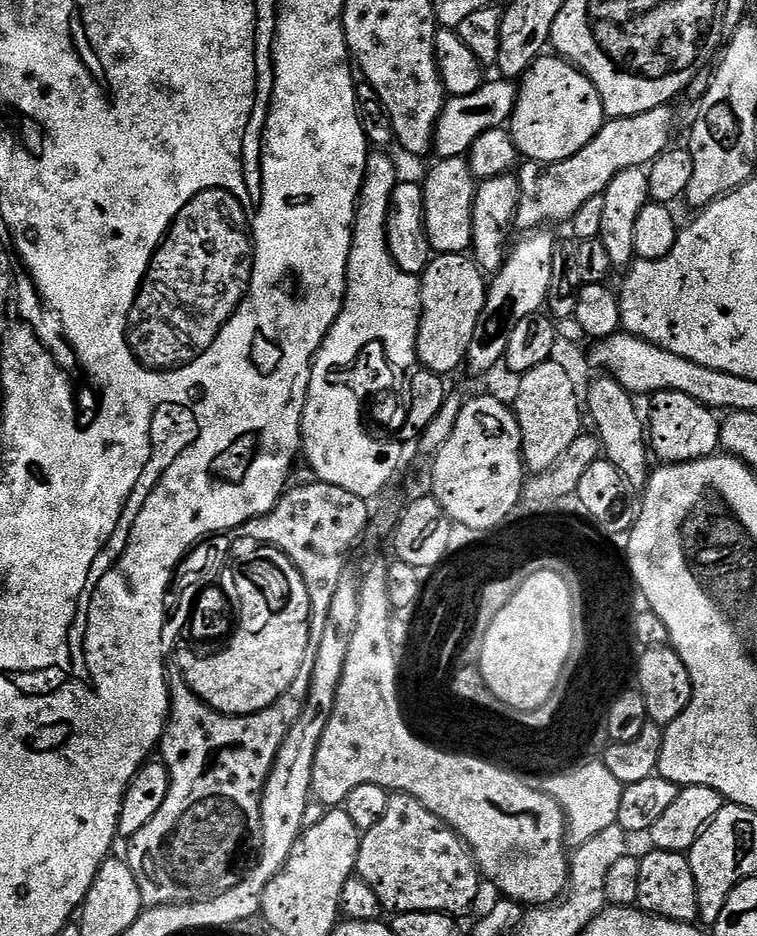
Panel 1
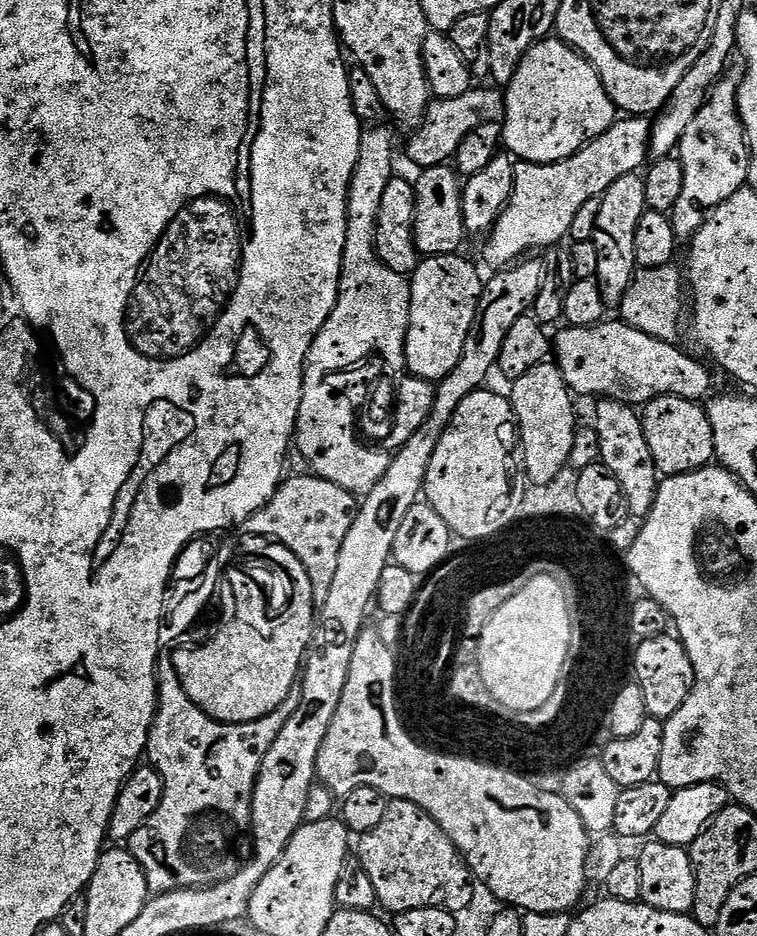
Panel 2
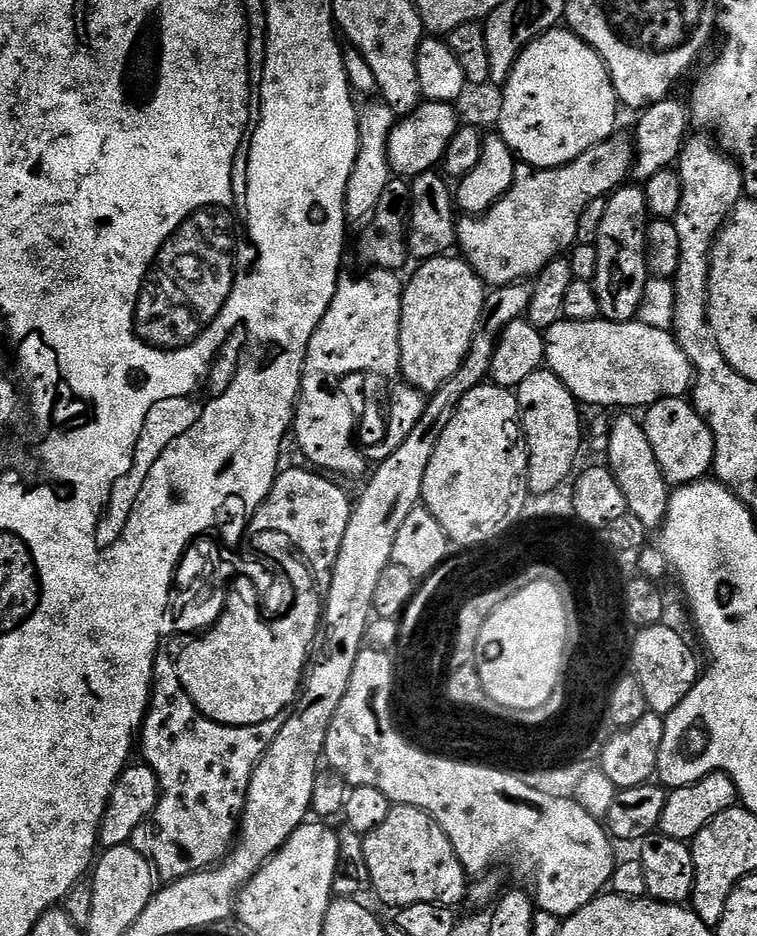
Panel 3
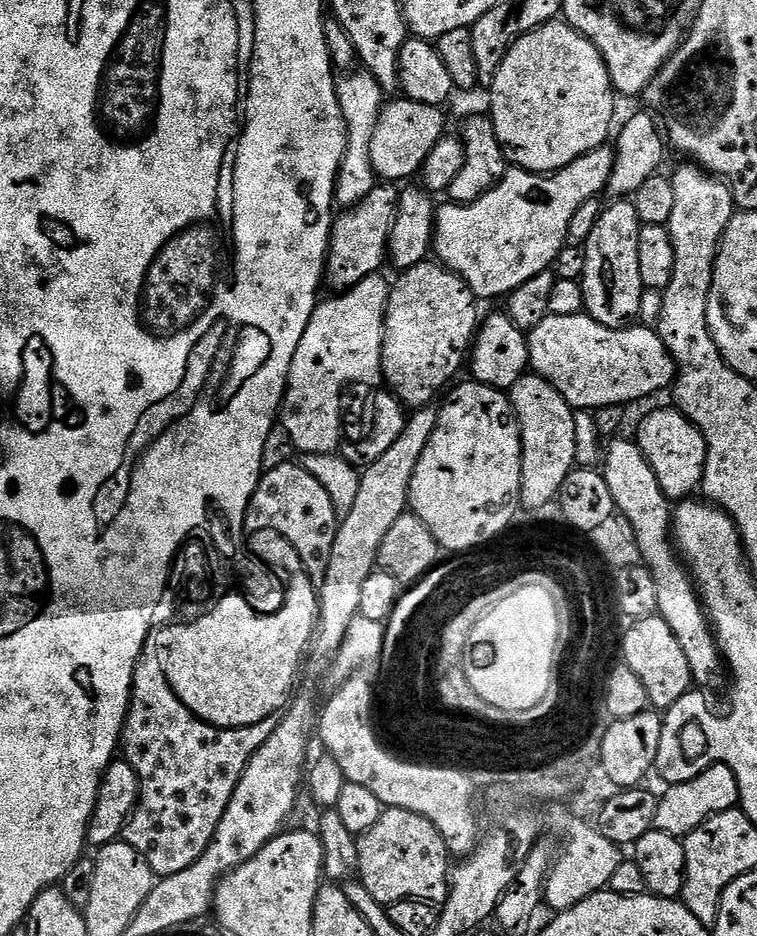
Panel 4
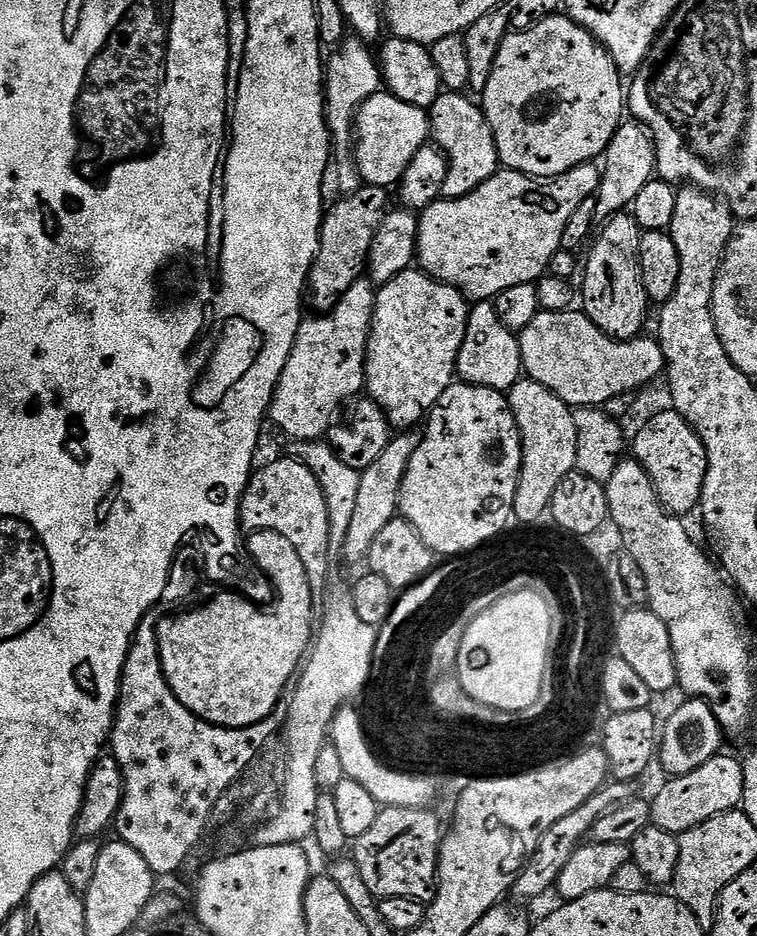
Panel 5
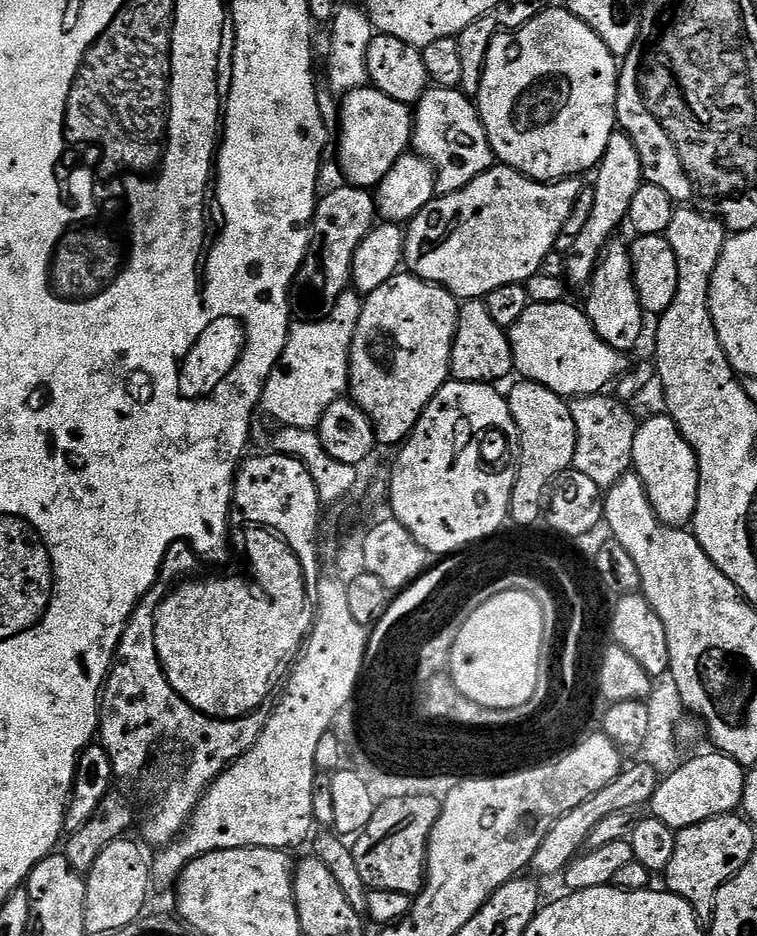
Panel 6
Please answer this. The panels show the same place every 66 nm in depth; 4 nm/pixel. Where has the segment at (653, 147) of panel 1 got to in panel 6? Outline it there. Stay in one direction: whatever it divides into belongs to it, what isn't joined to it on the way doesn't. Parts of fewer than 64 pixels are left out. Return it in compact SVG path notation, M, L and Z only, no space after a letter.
M503 166L487 168L481 176L474 178L466 186L462 186L462 190L451 192L445 196L437 195L435 200L431 200L428 205L410 221L404 237L404 264L406 265L407 271L411 272L413 276L428 280L432 284L442 285L447 292L451 292L453 296L459 298L461 301L478 300L486 297L490 294L490 290L498 290L498 286L525 283L530 277L535 276L536 273L540 271L546 254L554 251L556 239L562 230L562 225L566 222L566 218L570 218L570 210L574 206L574 202L578 202L578 194L580 193L581 187L581 181L576 178L545 182L543 180L532 180L528 176L523 176L520 172L515 172L513 168L505 168Z

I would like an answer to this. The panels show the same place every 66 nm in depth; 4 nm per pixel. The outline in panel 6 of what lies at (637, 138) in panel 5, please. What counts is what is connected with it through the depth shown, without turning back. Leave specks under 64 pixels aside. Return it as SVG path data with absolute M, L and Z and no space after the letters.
M623 130L613 132L610 142L606 146L606 154L600 159L598 167L595 169L594 177L596 181L591 181L590 186L594 190L594 210L590 210L590 218L586 222L582 234L578 234L578 242L574 242L572 251L566 256L566 276L569 281L571 279L576 284L587 285L592 279L596 265L600 263L600 254L604 248L613 239L612 236L628 219L628 211L630 210L630 202L634 202L634 194L638 194L641 184L645 183L644 171L642 170L642 162L638 158L638 150L634 146L632 137Z

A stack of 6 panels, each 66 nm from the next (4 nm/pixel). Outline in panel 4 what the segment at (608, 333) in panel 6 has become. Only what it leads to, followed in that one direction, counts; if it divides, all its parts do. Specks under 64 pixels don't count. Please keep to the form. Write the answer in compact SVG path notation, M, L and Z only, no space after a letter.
M616 198L611 203L601 211L590 238L582 245L586 270L579 282L584 291L584 312L602 326L623 328L635 321L632 319L639 314L646 295L642 270L638 270L638 234L642 225L631 199Z

